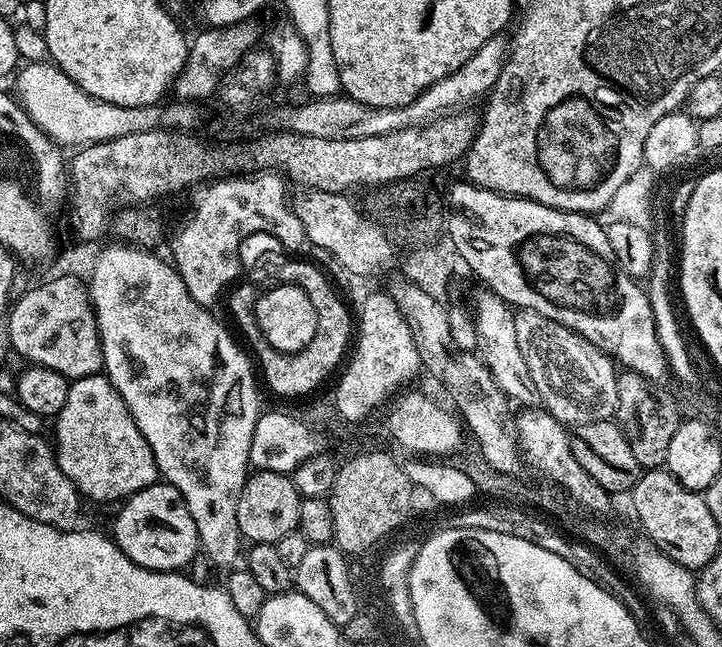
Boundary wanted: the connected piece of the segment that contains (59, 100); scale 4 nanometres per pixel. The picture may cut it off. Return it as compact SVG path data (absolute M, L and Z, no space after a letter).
M51 62L25 63L15 73L15 80L14 96L20 107L57 144L61 146L100 144L104 140L113 140L124 136L120 133L120 128L122 128L120 112L114 110L114 104L107 104L96 100L93 96L87 96L55 64Z

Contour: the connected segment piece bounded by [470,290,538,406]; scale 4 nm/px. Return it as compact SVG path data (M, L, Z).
M480 290L476 301L470 307L471 320L476 325L477 346L475 351L479 359L490 370L494 382L504 392L509 401L517 400L520 406L532 406L537 403L536 387L530 378L530 370L526 370L526 361L522 358L522 350L518 347L518 334L514 330L513 309L502 298L493 292Z

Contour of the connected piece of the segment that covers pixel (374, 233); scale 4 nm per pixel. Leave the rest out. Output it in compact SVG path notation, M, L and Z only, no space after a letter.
M305 189L302 195L304 201L295 205L294 211L304 227L305 239L313 246L330 251L342 263L345 273L370 276L389 262L391 239L363 211L358 212L345 193Z

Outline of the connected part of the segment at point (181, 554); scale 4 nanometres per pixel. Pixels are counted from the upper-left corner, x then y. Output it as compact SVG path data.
M154 483L143 492L129 496L119 508L114 543L136 564L151 568L153 572L184 570L201 551L198 526L192 523L190 510L185 508L182 494L174 485Z

